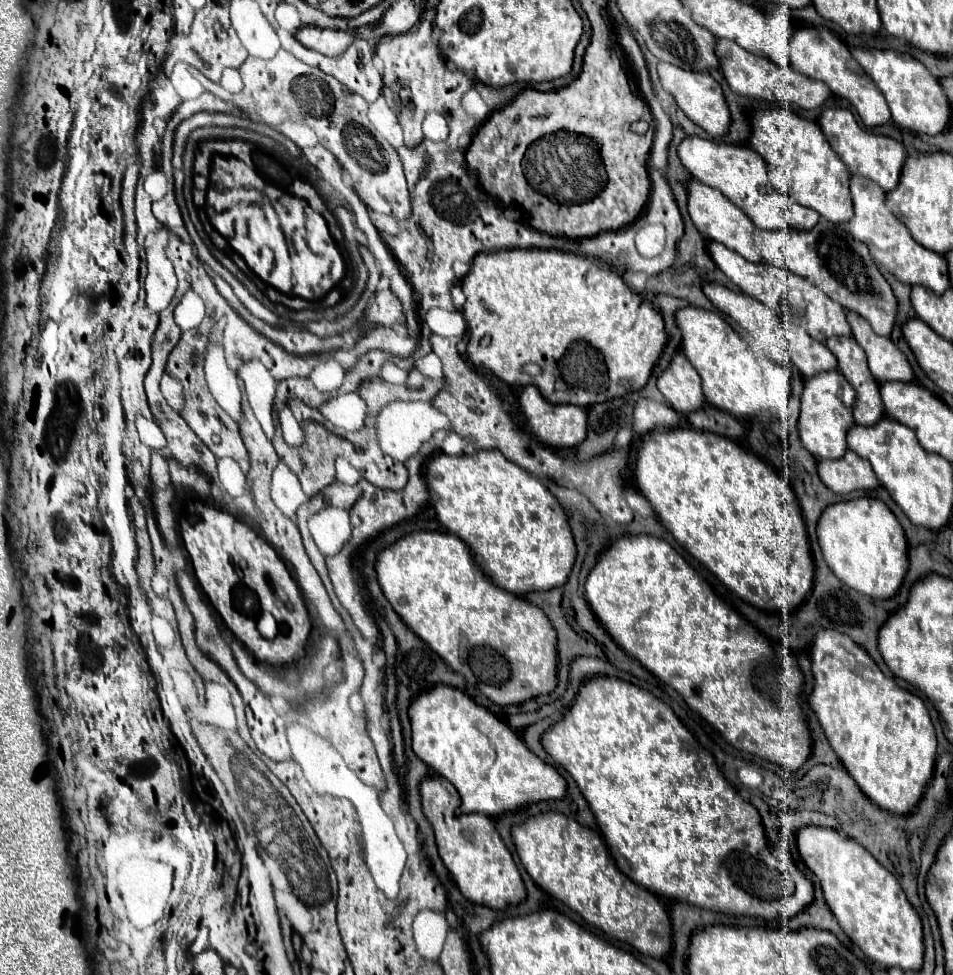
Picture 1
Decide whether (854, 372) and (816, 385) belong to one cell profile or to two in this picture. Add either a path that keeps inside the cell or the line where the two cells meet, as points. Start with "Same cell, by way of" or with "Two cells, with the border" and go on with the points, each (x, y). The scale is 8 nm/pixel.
Two cells, with the border (838, 369), (856, 392), (853, 406), (855, 424)

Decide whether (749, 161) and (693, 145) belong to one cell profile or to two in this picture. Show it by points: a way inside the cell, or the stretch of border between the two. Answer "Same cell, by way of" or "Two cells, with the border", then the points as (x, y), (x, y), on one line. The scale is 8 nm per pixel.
Same cell, by way of (751, 158)

